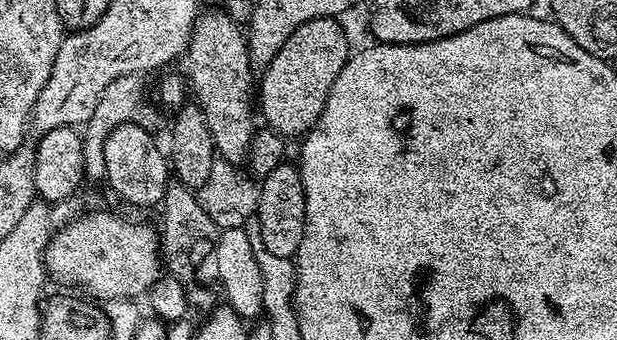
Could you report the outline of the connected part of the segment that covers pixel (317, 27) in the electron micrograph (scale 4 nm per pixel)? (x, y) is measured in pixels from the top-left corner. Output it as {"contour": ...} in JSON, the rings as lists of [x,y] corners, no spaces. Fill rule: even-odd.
{"contour":[[[321,17],[320,19],[312,19],[300,27],[296,27],[296,31],[292,31],[292,35],[284,43],[284,47],[280,47],[280,51],[276,51],[272,63],[261,74],[261,120],[263,117],[266,120],[263,122],[269,128],[275,129],[277,133],[281,133],[287,139],[293,139],[293,137],[295,139],[301,138],[303,135],[309,133],[312,126],[317,123],[324,111],[324,103],[328,99],[328,91],[332,91],[332,83],[336,83],[336,75],[340,75],[340,71],[346,66],[346,62],[352,56],[350,41],[346,38],[345,31],[342,30],[342,23],[341,20],[332,17]]]}

